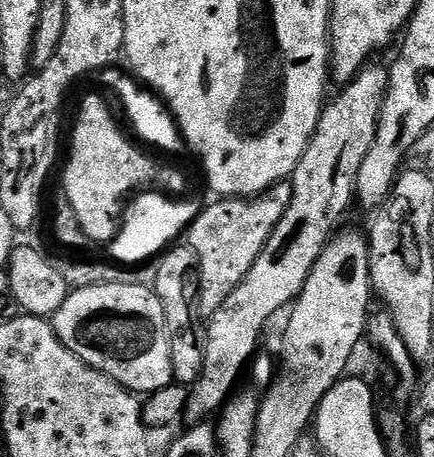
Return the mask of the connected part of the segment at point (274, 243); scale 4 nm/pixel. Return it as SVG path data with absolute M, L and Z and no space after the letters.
M372 63L361 69L356 74L355 79L339 90L340 94L333 101L331 98L325 104L316 133L312 136L312 142L306 147L298 167L290 178L292 182L290 207L286 207L278 227L274 227L266 247L262 249L262 255L258 255L258 259L254 261L254 267L250 267L246 279L242 279L242 283L238 283L238 287L234 287L234 291L230 291L226 303L222 303L222 307L218 307L218 311L214 311L214 315L207 318L204 334L204 366L200 378L190 386L188 406L184 408L183 415L185 422L204 423L209 420L208 416L211 413L216 415L223 410L226 402L233 396L240 372L244 373L249 368L253 358L257 356L256 344L260 341L260 332L263 331L264 324L283 305L285 307L291 306L300 296L306 287L306 279L310 279L310 271L314 267L314 263L318 263L322 251L337 232L338 226L336 224L343 219L344 212L351 205L354 205L358 167L362 167L362 159L366 159L366 151L370 151L370 147L374 143L380 108L384 102L384 95L388 92L389 70L385 66L383 69L382 66L376 64Z

